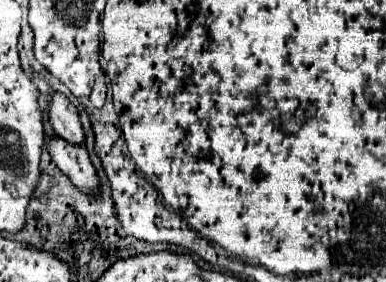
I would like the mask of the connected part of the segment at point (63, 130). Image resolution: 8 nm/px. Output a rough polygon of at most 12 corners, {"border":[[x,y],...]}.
{"border":[[61,93],[51,97],[49,119],[59,137],[83,145],[77,107]]}

